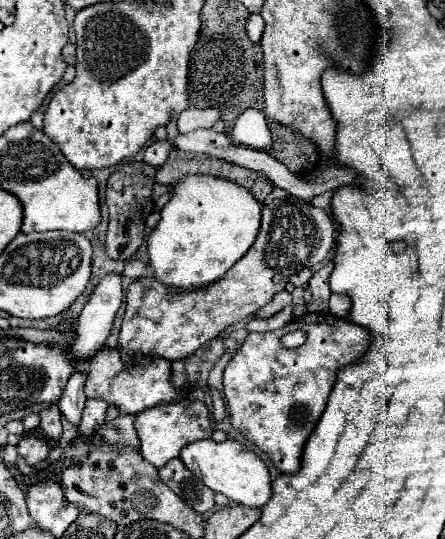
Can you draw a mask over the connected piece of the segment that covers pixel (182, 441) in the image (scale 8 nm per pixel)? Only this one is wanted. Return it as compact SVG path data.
M176 400L176 402L164 402L156 408L148 408L136 416L136 432L140 436L140 450L142 458L156 468L162 468L168 460L178 458L180 450L186 444L192 444L196 440L210 438L214 428L212 428L212 416L210 410L204 402L200 400Z

